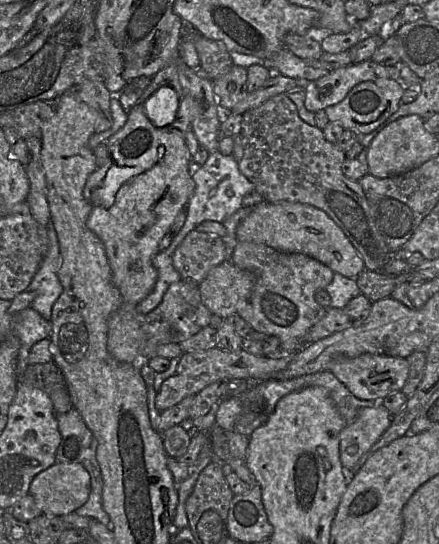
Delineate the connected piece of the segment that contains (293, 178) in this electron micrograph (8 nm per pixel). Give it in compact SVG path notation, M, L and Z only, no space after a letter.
M287 93L273 96L246 111L232 139L232 156L240 172L254 185L264 201L299 202L323 210L355 247L365 269L382 271L393 254L377 230L372 209L359 182L342 173L345 151L328 142L321 129L300 119Z

